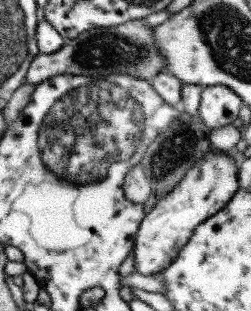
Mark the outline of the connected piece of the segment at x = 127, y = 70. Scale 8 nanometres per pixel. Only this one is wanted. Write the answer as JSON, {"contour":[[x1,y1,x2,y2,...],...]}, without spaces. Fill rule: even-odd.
{"contour":[[143,17,134,18,118,26,86,30,74,38,65,39,56,52,34,55,24,80,35,85,59,74,102,76,122,73,149,81,156,73,160,73,163,67,164,60,152,40,152,28,144,24]]}

